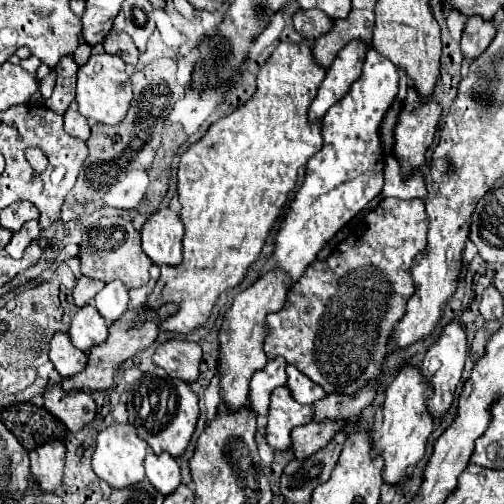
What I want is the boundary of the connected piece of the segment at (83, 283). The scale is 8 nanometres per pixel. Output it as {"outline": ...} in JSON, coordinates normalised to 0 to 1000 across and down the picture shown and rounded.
{"outline":[[[159,550],[147,577],[143,577],[143,589],[147,589],[147,605],[159,613],[167,609],[171,601],[183,601],[183,593],[190,589],[190,581],[206,569],[202,558],[183,558],[175,550]]]}

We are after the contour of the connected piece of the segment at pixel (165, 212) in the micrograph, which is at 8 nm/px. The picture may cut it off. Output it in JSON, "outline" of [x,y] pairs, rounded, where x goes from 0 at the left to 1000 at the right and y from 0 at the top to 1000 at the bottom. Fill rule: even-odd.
{"outline":[[[317,415],[282,450],[282,494],[306,526],[361,522],[365,446],[337,415]]]}

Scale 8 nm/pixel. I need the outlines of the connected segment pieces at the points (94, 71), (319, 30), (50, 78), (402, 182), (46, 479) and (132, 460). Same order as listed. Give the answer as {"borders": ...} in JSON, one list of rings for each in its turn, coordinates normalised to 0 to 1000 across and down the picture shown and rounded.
{"borders":[[[[190,105],[179,109],[175,125],[155,137],[155,169],[151,169],[151,200],[155,216],[167,232],[210,244],[210,248],[230,248],[250,232],[250,220],[262,200],[262,169],[250,149],[250,129],[238,113],[214,109],[214,105]]],[[[619,18],[619,22],[587,22],[583,34],[579,34],[579,50],[583,58],[607,73],[607,77],[627,77],[635,69],[643,69],[655,50],[659,50],[659,38],[639,26],[635,18]]],[[[103,141],[103,145],[95,145],[95,149],[79,161],[79,185],[83,185],[83,192],[87,192],[87,196],[95,196],[95,192],[103,188],[107,169],[111,169],[111,145]]],[[[770,308],[762,327],[762,371],[754,387],[790,395],[837,395],[845,391],[841,351],[829,339],[821,339],[810,351],[798,351],[790,319],[778,308]]],[[[119,871],[95,875],[71,891],[63,891],[60,903],[60,935],[83,974],[111,974],[123,962],[127,950],[127,879]]],[[[222,839],[218,847],[210,847],[206,855],[194,859],[190,895],[187,895],[187,907],[183,907],[187,938],[226,970],[246,970],[246,966],[258,966],[266,958],[278,958],[286,950],[282,915],[294,903],[294,895],[298,895],[298,887],[290,883],[286,871],[274,867],[266,843],[258,843],[258,839],[242,839],[242,843]]]]}

